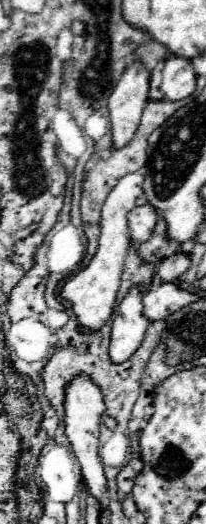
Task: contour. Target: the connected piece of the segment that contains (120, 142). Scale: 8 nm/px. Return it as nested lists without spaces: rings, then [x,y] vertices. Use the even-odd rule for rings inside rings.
[[[137,59],[127,67],[109,95],[115,147],[127,145],[139,127],[143,107],[149,99],[149,77],[149,69],[141,59]]]

